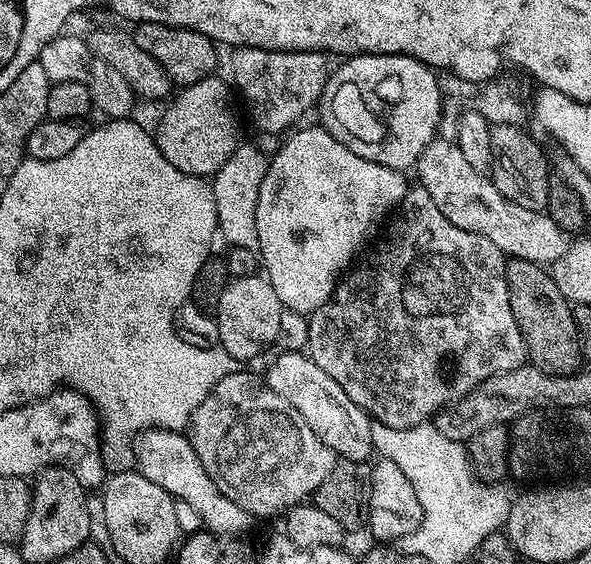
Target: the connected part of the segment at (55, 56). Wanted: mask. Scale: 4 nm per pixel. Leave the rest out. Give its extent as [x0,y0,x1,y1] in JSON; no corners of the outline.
[36,33,136,120]

